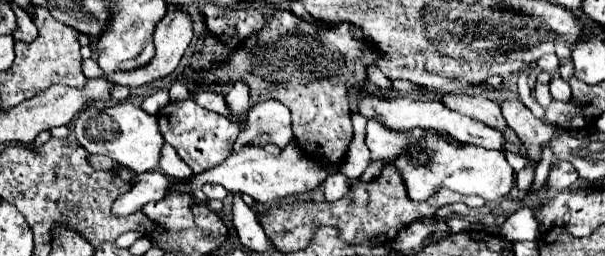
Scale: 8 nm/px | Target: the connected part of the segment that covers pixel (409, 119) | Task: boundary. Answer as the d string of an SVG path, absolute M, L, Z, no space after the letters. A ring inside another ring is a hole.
M371 95L359 103L359 111L367 119L377 119L383 127L397 131L397 133L409 133L417 127L433 127L439 131L447 131L461 143L471 143L471 145L479 145L485 149L503 149L503 133L483 125L481 121L469 119L457 111L447 109L441 101L419 101L413 97L373 97Z

